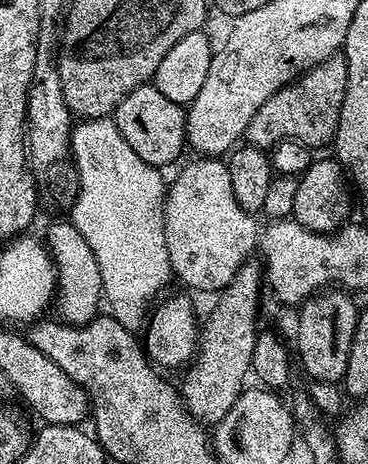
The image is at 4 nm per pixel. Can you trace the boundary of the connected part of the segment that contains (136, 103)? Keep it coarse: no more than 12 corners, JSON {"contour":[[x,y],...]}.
{"contour":[[153,84],[133,88],[113,117],[151,166],[185,150],[187,116]]}

